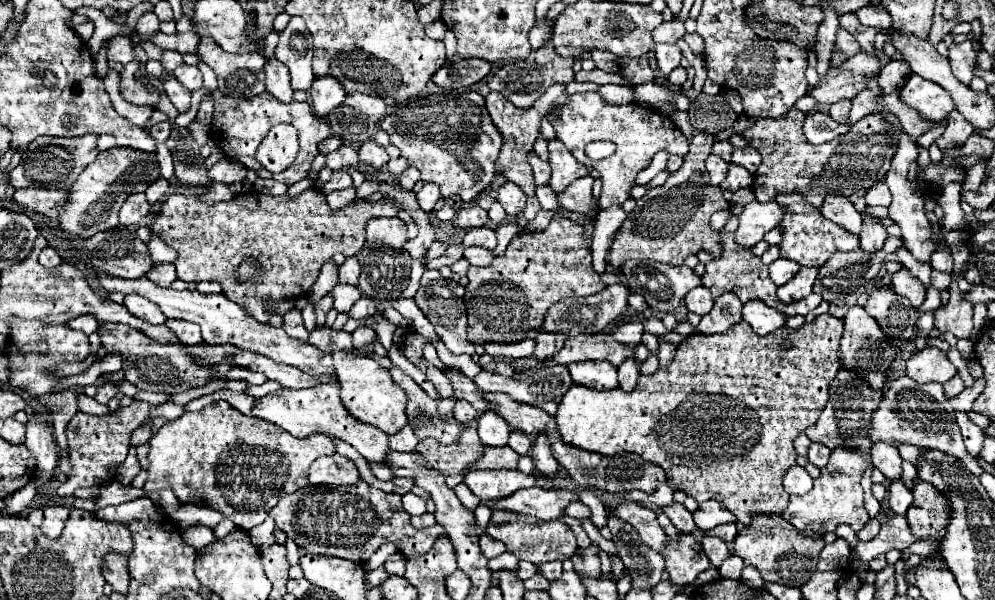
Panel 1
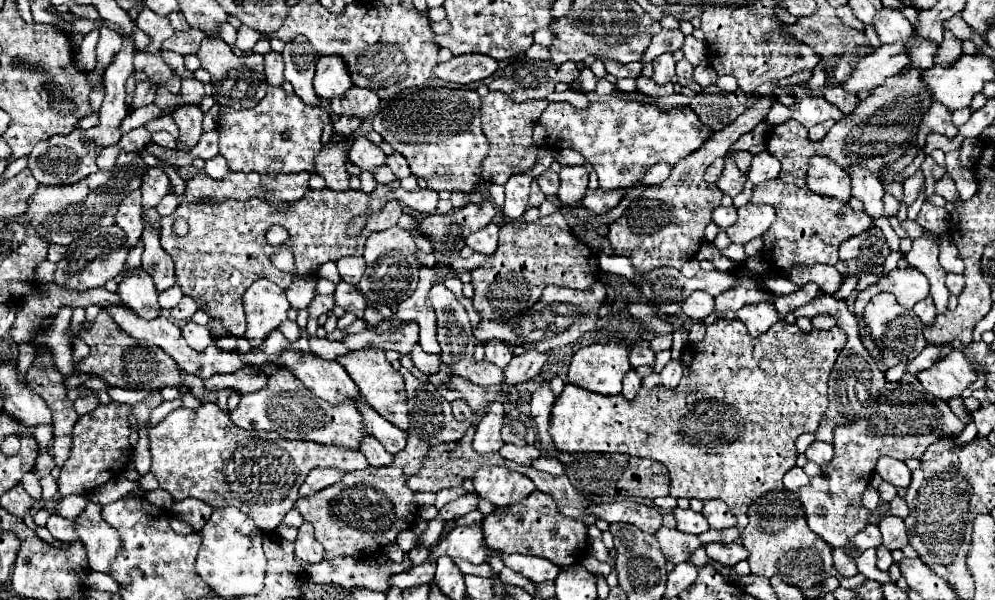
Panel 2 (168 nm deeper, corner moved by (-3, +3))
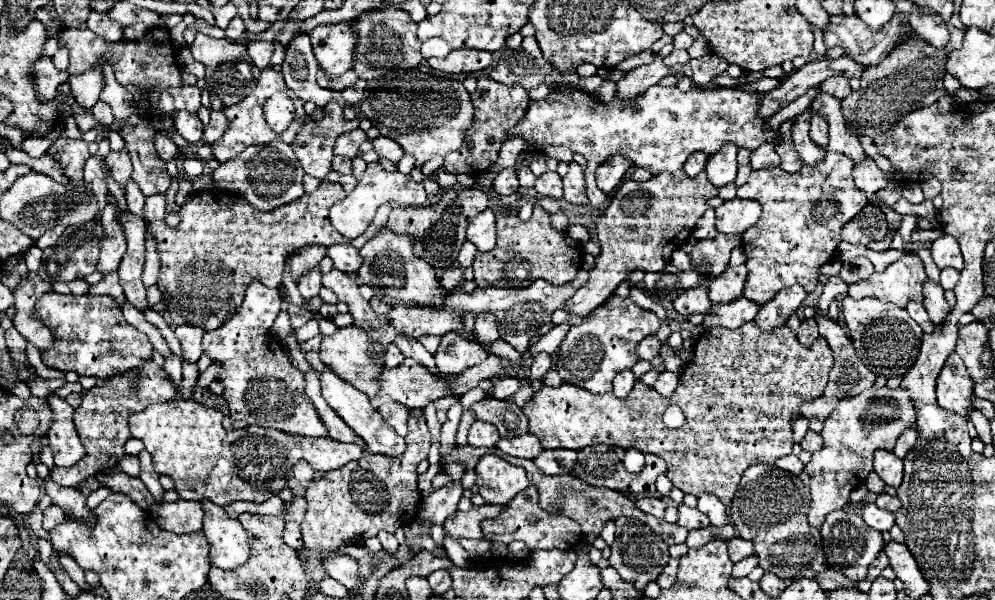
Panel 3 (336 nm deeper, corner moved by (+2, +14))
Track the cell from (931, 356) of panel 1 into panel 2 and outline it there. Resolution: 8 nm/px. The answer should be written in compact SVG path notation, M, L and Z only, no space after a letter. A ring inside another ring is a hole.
M955 348L951 350L951 354L937 360L931 368L921 370L917 378L933 396L951 400L953 396L961 396L963 390L977 380L977 374L963 352Z

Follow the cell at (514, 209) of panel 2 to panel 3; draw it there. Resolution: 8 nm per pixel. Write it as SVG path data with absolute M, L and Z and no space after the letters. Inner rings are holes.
M502 169L498 171L494 179L494 191L500 195L512 195L518 191L518 177L514 169Z

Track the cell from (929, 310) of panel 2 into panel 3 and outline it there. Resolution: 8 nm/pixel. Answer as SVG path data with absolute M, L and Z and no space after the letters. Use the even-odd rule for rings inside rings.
M910 301L908 307L906 307L906 311L908 311L910 317L922 327L924 333L932 333L932 331L934 331L934 325L928 321L928 313L926 313L926 309L924 309L922 303L914 303L914 301Z

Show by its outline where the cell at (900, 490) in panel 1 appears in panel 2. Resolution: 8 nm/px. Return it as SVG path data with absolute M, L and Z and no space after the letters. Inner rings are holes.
M895 496L889 506L891 506L891 514L893 516L899 516L899 518L909 516L909 506L907 506L907 502L905 502L903 496Z

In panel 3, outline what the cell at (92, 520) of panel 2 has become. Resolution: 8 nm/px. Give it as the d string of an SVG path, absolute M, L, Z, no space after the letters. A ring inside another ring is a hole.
M46 477L46 493L54 501L54 505L64 509L64 513L68 517L72 517L72 519L82 517L82 519L94 523L92 521L92 511L86 507L86 497L80 491L76 491L72 487L62 487L62 485L54 483L50 477Z

